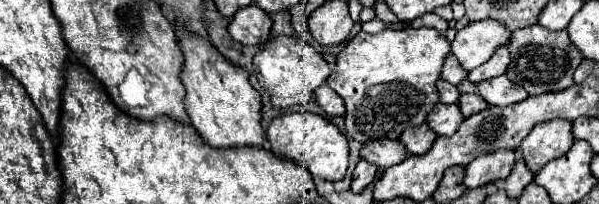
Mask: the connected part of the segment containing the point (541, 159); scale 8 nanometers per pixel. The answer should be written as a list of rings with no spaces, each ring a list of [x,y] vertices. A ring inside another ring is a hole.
[[[550,119],[538,123],[520,145],[522,157],[536,175],[548,161],[562,157],[572,147],[572,123],[566,119]]]

